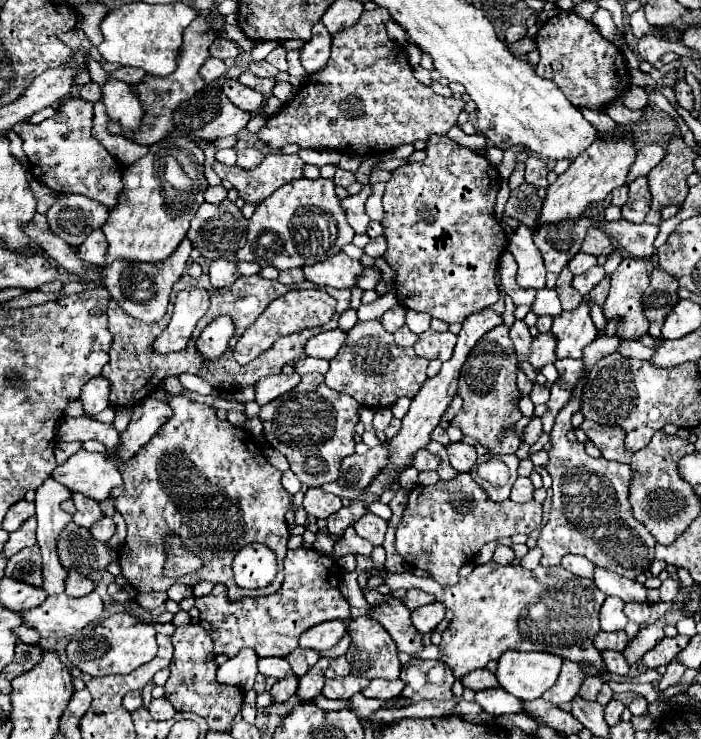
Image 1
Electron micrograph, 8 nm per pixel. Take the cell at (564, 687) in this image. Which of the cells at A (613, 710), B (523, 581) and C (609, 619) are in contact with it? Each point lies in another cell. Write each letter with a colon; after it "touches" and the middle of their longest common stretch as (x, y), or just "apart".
A: apart
B: touches (572, 660)
C: apart

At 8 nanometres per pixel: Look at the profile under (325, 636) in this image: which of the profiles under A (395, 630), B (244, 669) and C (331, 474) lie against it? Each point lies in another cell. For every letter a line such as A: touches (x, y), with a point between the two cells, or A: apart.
A: apart
B: apart
C: apart

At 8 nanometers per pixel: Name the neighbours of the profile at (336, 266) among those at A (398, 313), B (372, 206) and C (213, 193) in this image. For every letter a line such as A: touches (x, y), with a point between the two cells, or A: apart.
A: apart
B: apart
C: apart

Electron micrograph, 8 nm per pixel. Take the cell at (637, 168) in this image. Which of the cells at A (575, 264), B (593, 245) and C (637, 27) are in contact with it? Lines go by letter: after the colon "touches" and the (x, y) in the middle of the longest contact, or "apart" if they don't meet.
A: apart
B: apart
C: apart

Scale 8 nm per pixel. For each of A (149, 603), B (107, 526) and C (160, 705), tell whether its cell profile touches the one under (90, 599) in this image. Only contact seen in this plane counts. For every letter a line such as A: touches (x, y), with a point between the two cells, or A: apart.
A: apart
B: apart
C: apart

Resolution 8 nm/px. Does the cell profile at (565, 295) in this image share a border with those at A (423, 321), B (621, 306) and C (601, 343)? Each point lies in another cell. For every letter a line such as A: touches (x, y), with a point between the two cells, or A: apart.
A: apart
B: apart
C: apart

